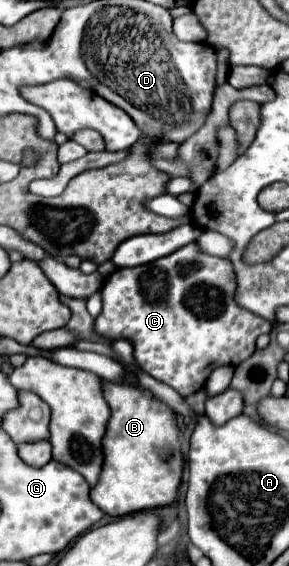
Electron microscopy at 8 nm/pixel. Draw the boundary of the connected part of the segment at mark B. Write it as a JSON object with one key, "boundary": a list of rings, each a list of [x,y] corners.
{"boundary":[[[131,374],[129,384],[105,382],[105,400],[111,408],[111,420],[103,436],[105,464],[91,500],[109,516],[127,516],[143,510],[175,504],[183,474],[183,456],[177,442],[179,428],[169,406],[143,390]]]}

